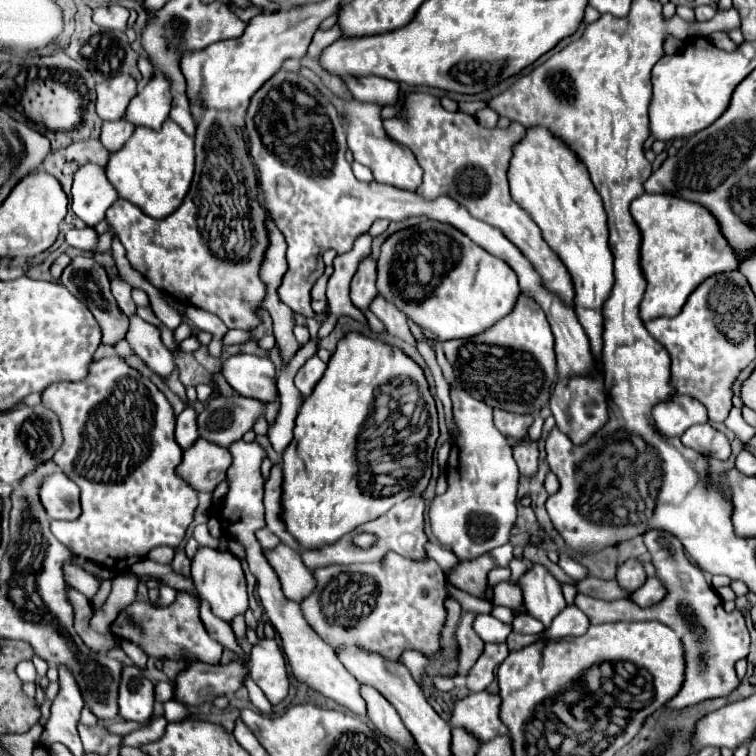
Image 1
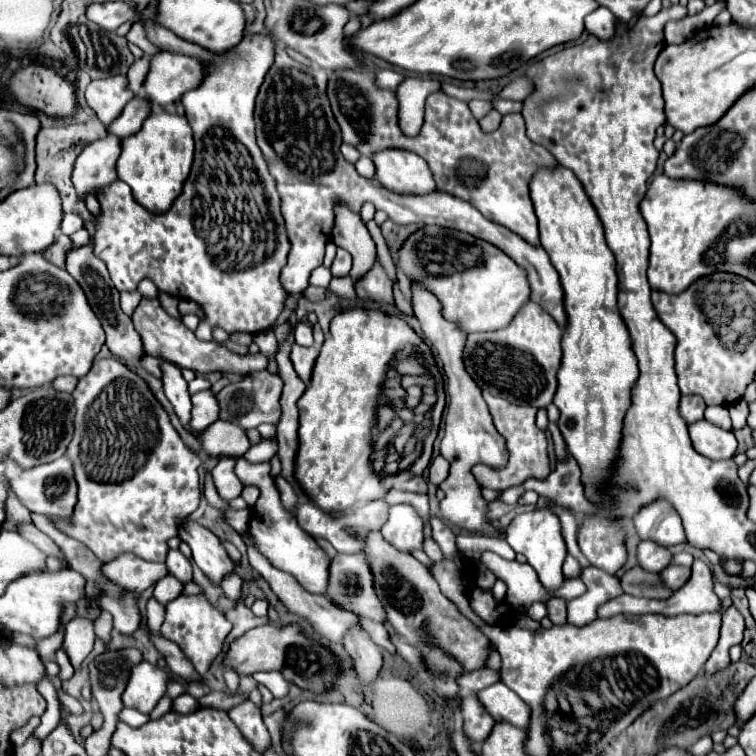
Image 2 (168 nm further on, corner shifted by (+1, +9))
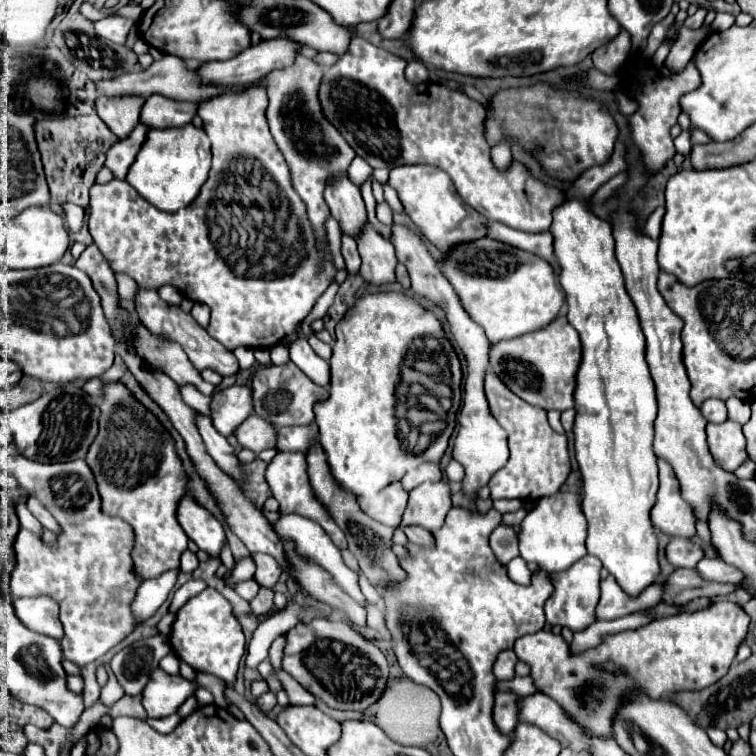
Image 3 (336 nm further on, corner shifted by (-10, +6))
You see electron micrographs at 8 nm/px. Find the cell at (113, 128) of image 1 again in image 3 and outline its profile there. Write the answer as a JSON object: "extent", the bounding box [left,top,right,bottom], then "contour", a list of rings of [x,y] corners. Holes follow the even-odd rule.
{"extent":[141,96,197,128],"contour":[[[151,96],[141,110],[141,122],[151,128],[173,128],[189,124],[197,114],[195,102],[169,100],[165,96]]]}

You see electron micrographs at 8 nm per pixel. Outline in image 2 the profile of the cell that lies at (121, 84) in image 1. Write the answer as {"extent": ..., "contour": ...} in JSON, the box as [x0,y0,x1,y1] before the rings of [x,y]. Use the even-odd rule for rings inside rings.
{"extent":[86,75,134,125],"contour":[[[124,75],[96,79],[86,89],[86,101],[104,125],[110,125],[130,99],[134,99],[134,93],[128,87],[128,79]]]}

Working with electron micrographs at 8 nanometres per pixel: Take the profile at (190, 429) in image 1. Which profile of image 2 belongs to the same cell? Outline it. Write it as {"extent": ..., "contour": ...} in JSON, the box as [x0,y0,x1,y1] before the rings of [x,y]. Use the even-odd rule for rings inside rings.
{"extent":[190,391,218,431],"contour":[[[200,391],[192,395],[192,419],[190,427],[194,431],[204,431],[218,419],[218,403],[212,391]]]}

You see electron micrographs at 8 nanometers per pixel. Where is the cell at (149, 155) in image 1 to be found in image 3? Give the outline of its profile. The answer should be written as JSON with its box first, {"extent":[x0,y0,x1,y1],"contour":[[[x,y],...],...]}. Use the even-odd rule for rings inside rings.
{"extent":[127,124,211,212],"contour":[[[193,124],[181,128],[153,128],[147,134],[145,144],[141,146],[135,162],[129,168],[127,182],[155,208],[163,212],[177,212],[187,206],[199,194],[203,182],[207,180],[211,168],[211,150],[209,138],[201,128]]]}

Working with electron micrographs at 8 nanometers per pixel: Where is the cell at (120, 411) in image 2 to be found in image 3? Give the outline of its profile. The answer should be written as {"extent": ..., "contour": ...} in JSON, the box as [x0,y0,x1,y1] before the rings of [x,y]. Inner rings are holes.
{"extent":[85,384,189,580],"contour":[[[105,384],[105,396],[99,398],[99,408],[99,434],[85,460],[95,474],[103,512],[119,516],[135,528],[131,556],[137,574],[143,580],[157,578],[165,570],[179,568],[179,558],[189,542],[177,522],[177,504],[187,494],[187,478],[181,460],[169,432],[123,384]]]}

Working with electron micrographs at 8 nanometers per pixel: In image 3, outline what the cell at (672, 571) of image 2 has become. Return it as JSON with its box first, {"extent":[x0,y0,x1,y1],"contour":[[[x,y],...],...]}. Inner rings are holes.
{"extent":[697,558,743,584],"contour":[[[703,558],[697,564],[697,570],[713,582],[733,582],[733,584],[741,584],[743,582],[743,572],[735,566],[727,566],[727,562],[723,562],[721,558]]]}

